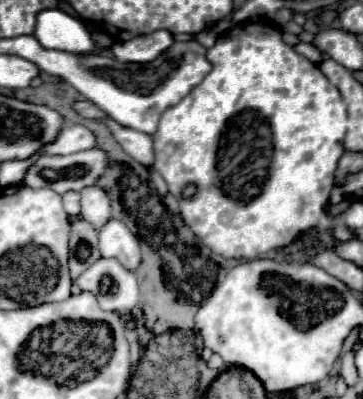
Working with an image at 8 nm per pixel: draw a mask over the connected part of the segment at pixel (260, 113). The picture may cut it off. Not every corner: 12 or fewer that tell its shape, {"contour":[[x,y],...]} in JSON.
{"contour":[[273,24],[163,112],[183,220],[255,260],[317,226],[347,108]]}

